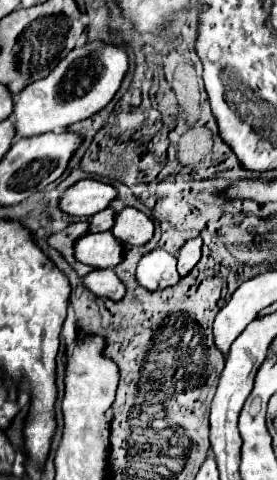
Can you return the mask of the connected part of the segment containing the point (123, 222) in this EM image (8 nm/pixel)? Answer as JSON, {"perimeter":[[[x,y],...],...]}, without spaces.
{"perimeter":[[[123,207],[117,215],[115,215],[115,223],[111,233],[129,245],[143,245],[145,241],[149,241],[153,237],[153,221],[133,209],[133,207]]]}

